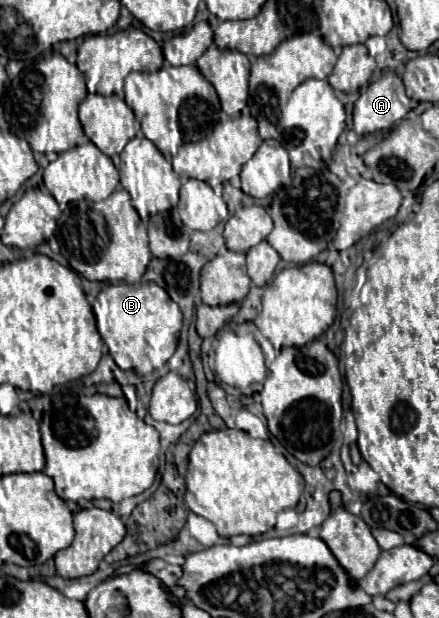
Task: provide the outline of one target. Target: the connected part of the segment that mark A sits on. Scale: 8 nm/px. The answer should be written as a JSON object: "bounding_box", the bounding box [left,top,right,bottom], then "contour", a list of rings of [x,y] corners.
{"bounding_box":[354,71,412,135],"contour":[[[384,71],[382,77],[378,81],[370,83],[368,89],[356,101],[356,105],[354,105],[354,131],[358,135],[366,135],[366,133],[390,129],[396,121],[406,117],[410,107],[412,107],[412,103],[404,91],[402,79],[394,71]]]}

